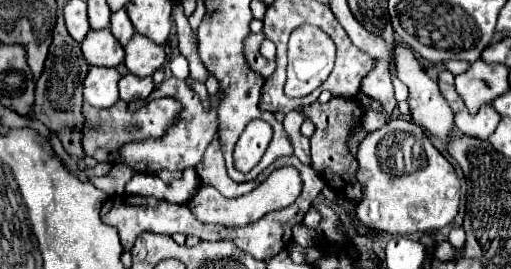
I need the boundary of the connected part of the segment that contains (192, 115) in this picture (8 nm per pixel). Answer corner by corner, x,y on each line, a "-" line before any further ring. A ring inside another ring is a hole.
175,77
165,79
151,95
149,99
157,99
157,97
167,97
173,95
177,99
183,101
183,113
177,125
173,125
173,129
167,131
165,139
157,139
157,141
143,141
143,143
131,143
125,145
121,149
123,161
125,165
133,167
137,173
157,173
159,169
169,169
169,171
183,171
187,167
195,167
201,157
205,147
217,137
217,107
221,103
221,91
217,91
215,95
209,95
211,107
205,107
203,101
187,87
185,81
179,81

